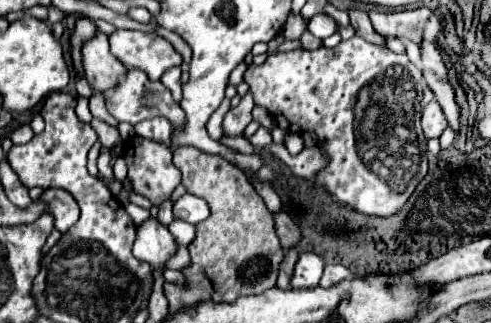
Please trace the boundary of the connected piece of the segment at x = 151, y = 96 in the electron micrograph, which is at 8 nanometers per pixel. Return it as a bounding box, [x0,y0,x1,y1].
[106,69,186,127]

